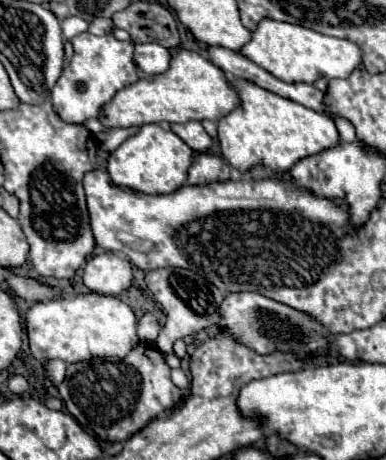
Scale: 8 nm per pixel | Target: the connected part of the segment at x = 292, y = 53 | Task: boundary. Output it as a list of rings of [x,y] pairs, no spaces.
[[[263,19],[259,23],[259,27],[253,31],[251,41],[243,45],[241,53],[285,83],[315,83],[319,77],[349,77],[351,71],[361,63],[361,51],[353,41],[321,35],[301,25],[281,23],[273,19]]]

